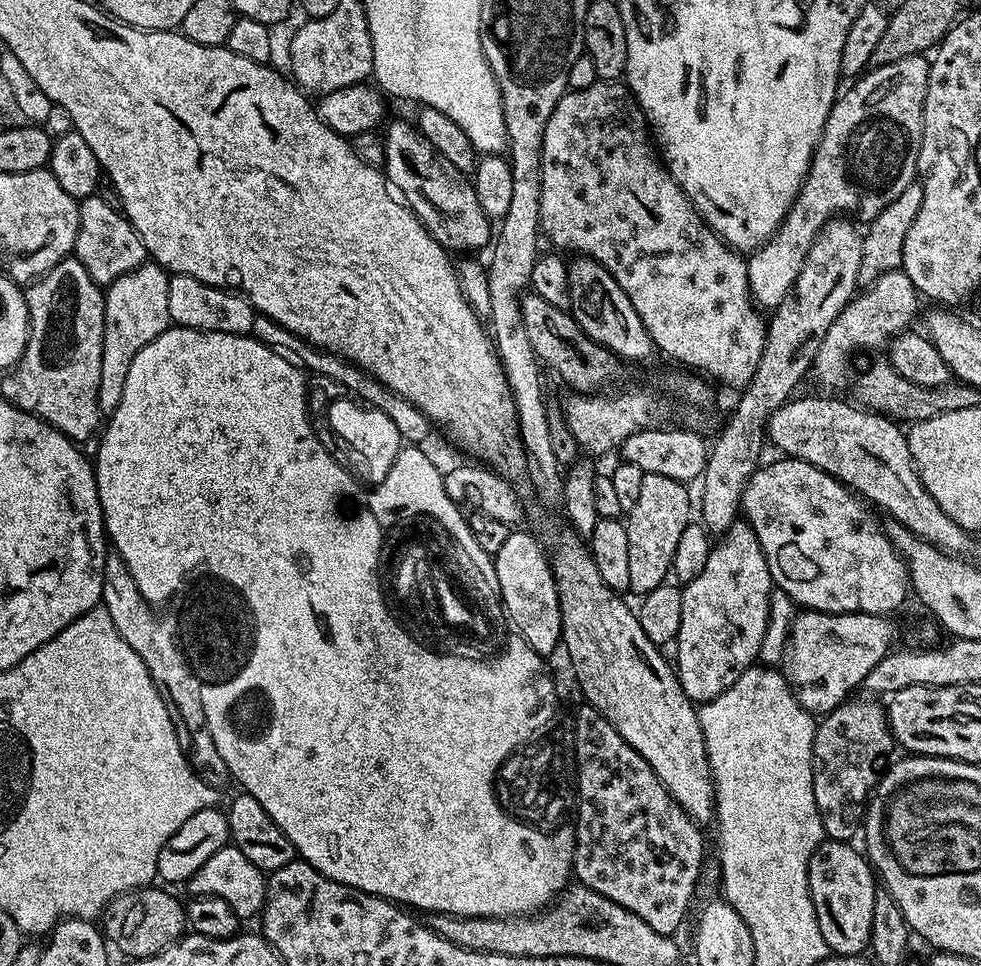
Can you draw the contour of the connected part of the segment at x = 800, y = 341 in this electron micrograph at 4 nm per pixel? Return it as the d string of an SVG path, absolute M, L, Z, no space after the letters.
M833 218L824 225L821 232L814 238L806 258L802 262L802 270L794 282L788 297L783 300L771 313L766 324L764 334L764 353L758 362L758 370L754 370L754 378L739 393L740 401L736 404L736 413L728 420L728 425L720 432L716 441L711 441L708 450L708 461L704 467L702 485L704 493L698 496L698 516L704 528L712 534L722 534L738 519L742 509L740 499L744 493L746 482L761 467L760 447L766 444L766 427L768 417L774 410L793 399L796 387L804 375L813 371L815 356L818 354L822 340L830 329L831 323L838 318L845 306L858 292L858 266L862 266L862 239L861 229L856 229L848 218Z

